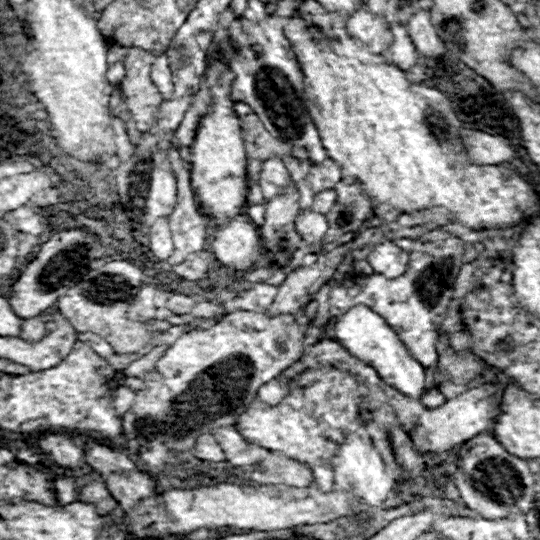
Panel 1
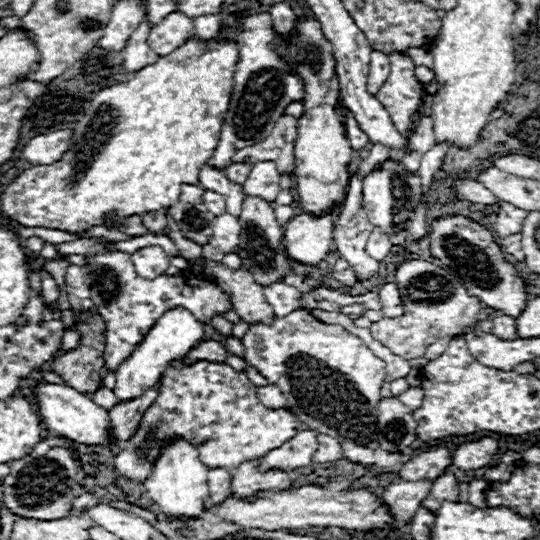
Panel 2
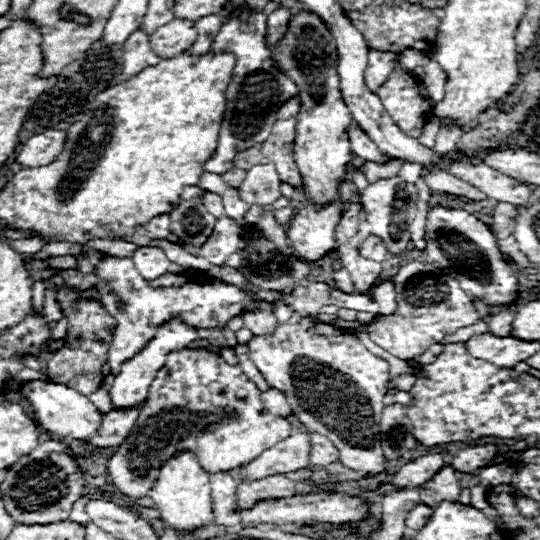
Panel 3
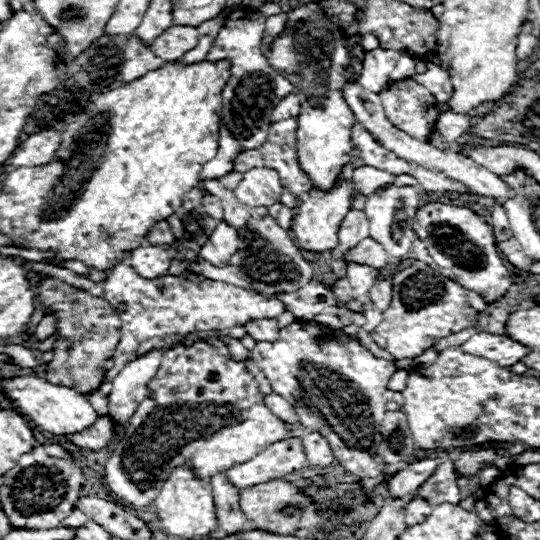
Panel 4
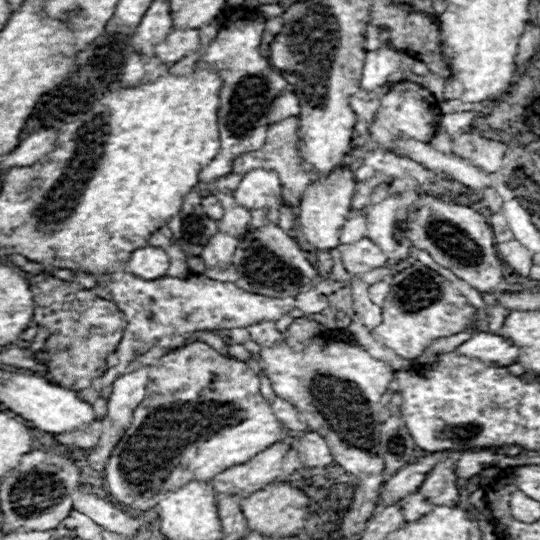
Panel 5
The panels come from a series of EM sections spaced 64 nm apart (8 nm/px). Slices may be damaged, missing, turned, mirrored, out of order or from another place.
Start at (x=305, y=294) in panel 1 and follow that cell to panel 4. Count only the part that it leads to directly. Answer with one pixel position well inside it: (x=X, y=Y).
(x=266, y=331)

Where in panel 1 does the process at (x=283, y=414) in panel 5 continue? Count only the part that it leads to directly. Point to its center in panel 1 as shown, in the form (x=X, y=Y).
(x=272, y=393)

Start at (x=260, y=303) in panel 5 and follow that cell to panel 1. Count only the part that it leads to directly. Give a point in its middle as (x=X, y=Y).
(x=415, y=306)

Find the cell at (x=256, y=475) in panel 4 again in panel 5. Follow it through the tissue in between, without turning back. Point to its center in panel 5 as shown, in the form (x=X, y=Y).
(x=281, y=461)

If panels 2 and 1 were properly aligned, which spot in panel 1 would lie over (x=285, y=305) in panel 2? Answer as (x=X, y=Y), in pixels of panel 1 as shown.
(x=254, y=305)

